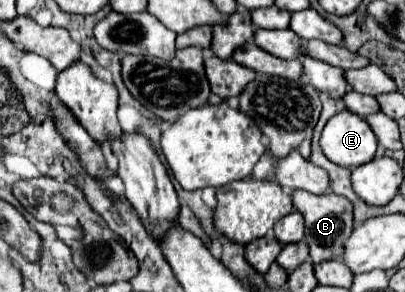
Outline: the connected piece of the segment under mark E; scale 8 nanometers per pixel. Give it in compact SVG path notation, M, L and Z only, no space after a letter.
M341 109L325 125L321 133L321 149L329 161L355 169L375 157L377 137L365 117Z

